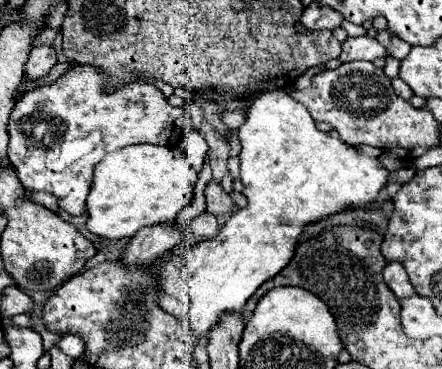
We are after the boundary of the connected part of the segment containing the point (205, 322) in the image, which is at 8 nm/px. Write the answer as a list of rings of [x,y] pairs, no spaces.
[[[284,90],[260,94],[260,98],[254,100],[246,110],[246,120],[236,130],[236,136],[242,146],[238,156],[240,180],[244,184],[244,196],[248,198],[248,206],[232,214],[224,222],[216,238],[204,240],[193,247],[186,246],[181,255],[180,270],[182,278],[188,284],[186,292],[190,296],[188,342],[192,346],[198,344],[200,336],[206,336],[216,324],[220,324],[224,312],[240,312],[248,298],[256,292],[256,288],[276,276],[288,264],[306,224],[340,212],[348,206],[370,204],[386,186],[386,178],[390,174],[378,158],[360,156],[350,144],[344,144],[342,140],[320,132],[310,112],[300,102],[290,98]]]

